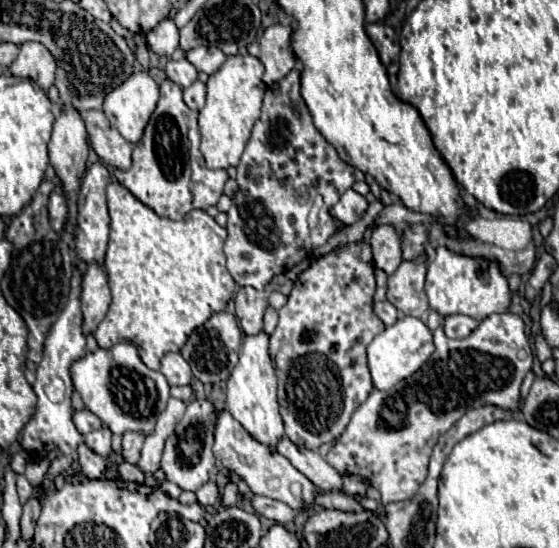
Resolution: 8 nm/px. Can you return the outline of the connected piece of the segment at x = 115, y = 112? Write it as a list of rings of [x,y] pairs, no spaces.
[[[134,70],[116,90],[112,90],[102,112],[114,128],[132,144],[140,142],[144,126],[158,102],[158,84],[146,70]]]

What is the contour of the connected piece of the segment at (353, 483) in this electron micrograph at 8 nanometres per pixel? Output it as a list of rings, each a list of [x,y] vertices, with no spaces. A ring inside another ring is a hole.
[[[344,474],[344,486],[342,490],[348,494],[348,496],[362,496],[366,498],[366,490],[368,490],[368,482],[364,482],[364,478],[356,478],[352,474]]]

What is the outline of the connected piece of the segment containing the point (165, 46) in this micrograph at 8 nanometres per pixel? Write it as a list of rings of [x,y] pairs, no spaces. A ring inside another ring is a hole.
[[[164,20],[160,22],[156,28],[152,28],[150,32],[144,34],[148,40],[148,46],[152,52],[156,54],[164,54],[164,56],[172,56],[172,52],[178,48],[178,28],[174,24],[174,20]]]

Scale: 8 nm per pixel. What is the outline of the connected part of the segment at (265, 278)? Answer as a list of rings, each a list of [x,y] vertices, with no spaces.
[[[290,70],[266,90],[262,116],[254,124],[238,164],[238,192],[228,210],[228,238],[224,244],[232,278],[240,286],[262,290],[274,276],[296,266],[308,256],[312,238],[308,218],[316,196],[320,194],[322,206],[330,208],[356,180],[364,180],[364,172],[344,162],[318,132],[300,96],[300,70]]]

